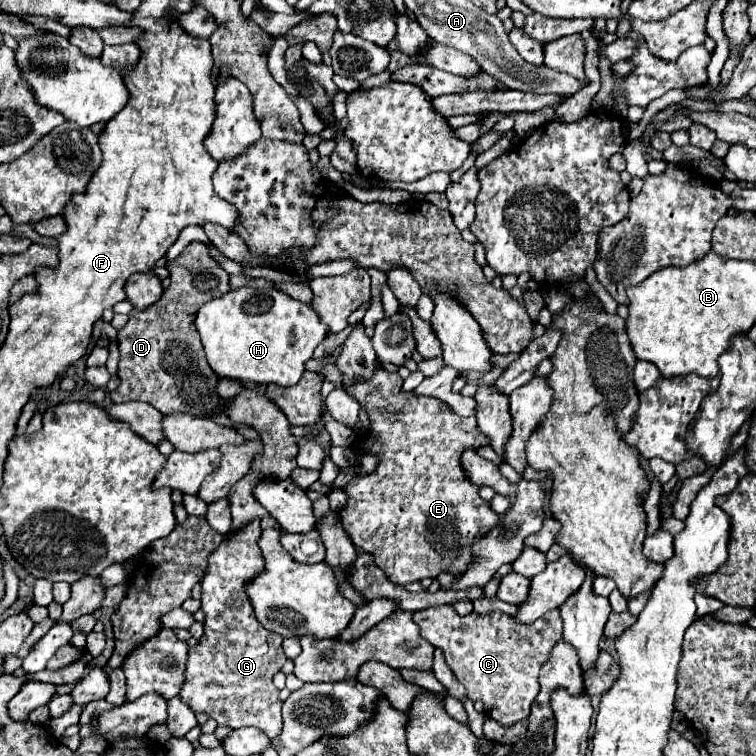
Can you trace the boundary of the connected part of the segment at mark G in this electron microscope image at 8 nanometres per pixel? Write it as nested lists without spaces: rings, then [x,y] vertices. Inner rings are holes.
[[[254,519],[226,533],[218,549],[208,557],[206,575],[200,581],[200,601],[206,615],[204,635],[188,653],[186,681],[180,697],[194,713],[208,713],[218,725],[232,729],[252,725],[274,739],[282,731],[282,701],[278,699],[278,689],[272,685],[272,677],[286,663],[286,655],[282,651],[282,637],[258,625],[244,593],[246,583],[262,571],[262,553],[258,551],[260,533],[260,519]]]

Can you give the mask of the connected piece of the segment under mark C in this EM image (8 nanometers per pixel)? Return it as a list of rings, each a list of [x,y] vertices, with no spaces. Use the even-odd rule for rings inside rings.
[[[450,605],[414,611],[412,617],[420,627],[420,637],[442,649],[448,667],[466,687],[466,697],[482,701],[488,717],[504,727],[528,717],[530,705],[540,693],[540,667],[548,661],[554,643],[562,639],[562,617],[558,609],[548,611],[530,625],[518,625],[510,615],[500,611],[460,617]]]

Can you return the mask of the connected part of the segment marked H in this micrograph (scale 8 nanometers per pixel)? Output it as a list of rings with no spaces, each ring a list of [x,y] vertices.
[[[230,289],[226,295],[204,303],[198,309],[194,323],[202,337],[206,359],[218,375],[250,379],[254,383],[278,383],[282,387],[290,387],[300,381],[304,363],[312,357],[316,345],[326,337],[326,325],[318,321],[318,315],[308,303],[294,301],[290,295],[276,289]]]

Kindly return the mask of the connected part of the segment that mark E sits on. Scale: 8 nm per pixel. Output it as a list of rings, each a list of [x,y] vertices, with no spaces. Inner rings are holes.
[[[380,365],[368,381],[346,387],[346,393],[356,397],[356,401],[366,407],[370,425],[358,439],[372,439],[368,453],[378,457],[378,465],[372,473],[364,477],[354,475],[342,487],[348,499],[338,511],[338,517],[346,535],[360,553],[370,553],[374,557],[374,565],[380,567],[396,585],[406,585],[424,577],[438,577],[440,571],[452,575],[462,573],[462,569],[466,569],[470,563],[470,543],[494,527],[498,513],[494,513],[490,503],[478,495],[478,485],[470,483],[466,477],[460,457],[466,449],[486,447],[490,439],[478,429],[474,417],[456,415],[440,399],[404,391],[400,375],[390,373]]]

